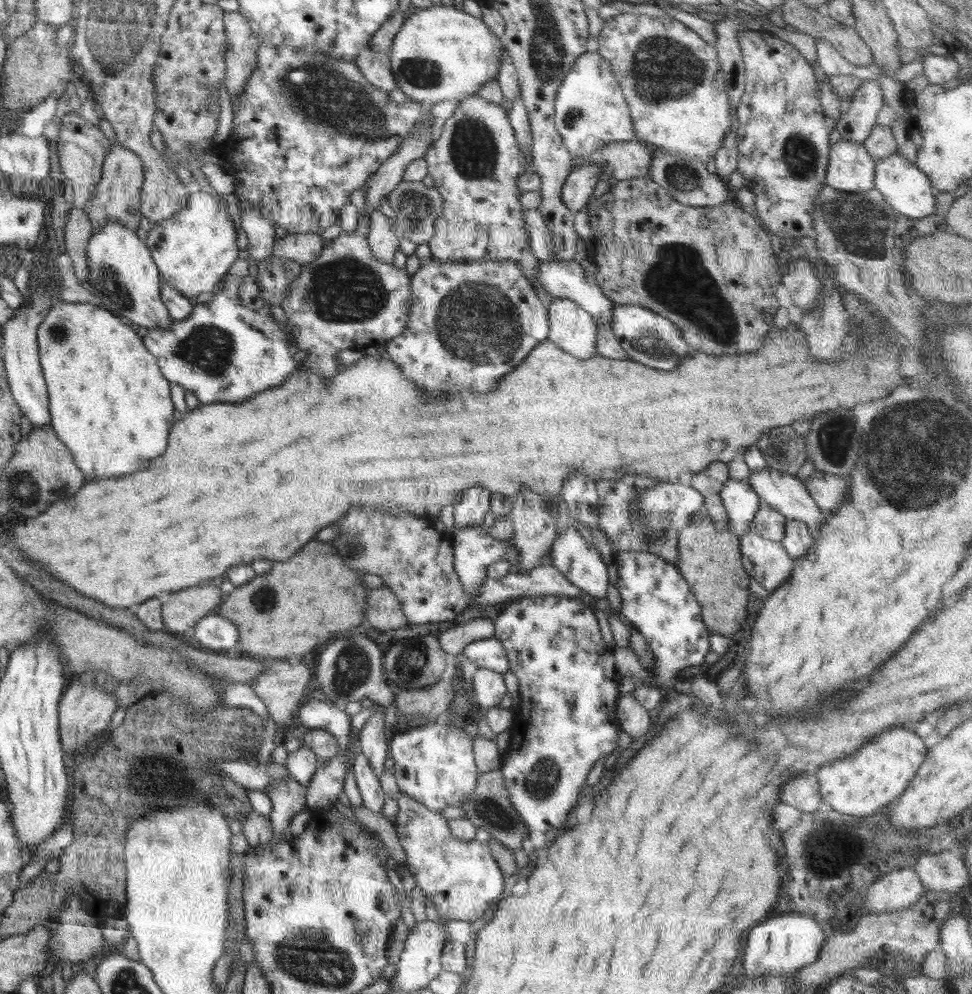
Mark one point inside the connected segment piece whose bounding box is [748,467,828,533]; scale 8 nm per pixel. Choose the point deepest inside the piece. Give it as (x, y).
(786, 493)

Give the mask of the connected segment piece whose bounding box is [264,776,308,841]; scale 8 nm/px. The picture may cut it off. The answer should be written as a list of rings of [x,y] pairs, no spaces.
[[[292,776],[286,777],[275,785],[265,786],[265,795],[272,801],[269,814],[273,828],[273,840],[285,839],[283,832],[290,826],[291,820],[307,807],[306,789]]]

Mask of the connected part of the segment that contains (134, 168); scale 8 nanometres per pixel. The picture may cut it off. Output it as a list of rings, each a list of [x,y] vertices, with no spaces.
[[[114,143],[109,148],[109,154],[105,156],[104,170],[101,182],[97,184],[97,190],[92,198],[83,206],[84,212],[89,216],[92,226],[104,228],[108,222],[118,222],[126,228],[137,230],[139,228],[141,211],[141,188],[144,184],[145,169],[140,157],[128,147]]]

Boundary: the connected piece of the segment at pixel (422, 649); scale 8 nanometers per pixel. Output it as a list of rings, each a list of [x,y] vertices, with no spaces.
[[[416,636],[416,638],[402,638],[398,644],[384,655],[385,679],[396,684],[397,692],[420,690],[440,681],[444,668],[446,668],[448,654],[440,648],[438,636]]]

